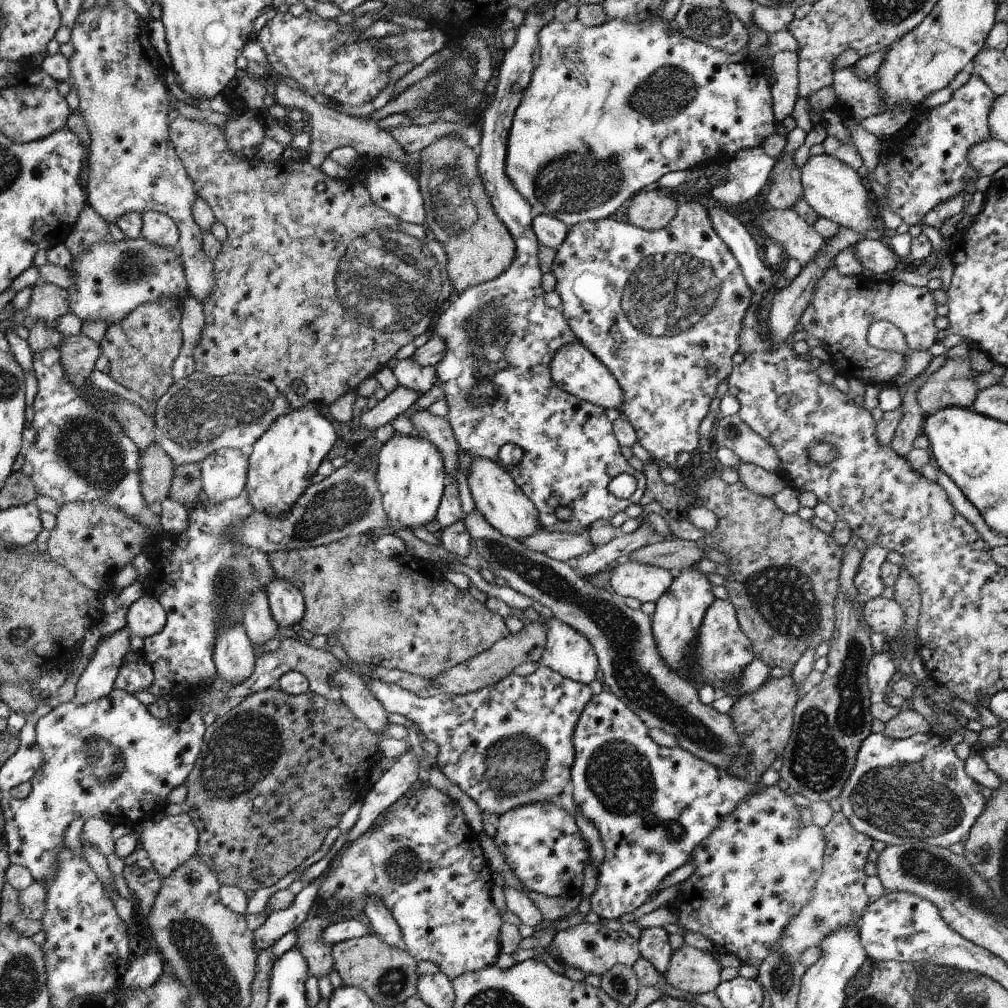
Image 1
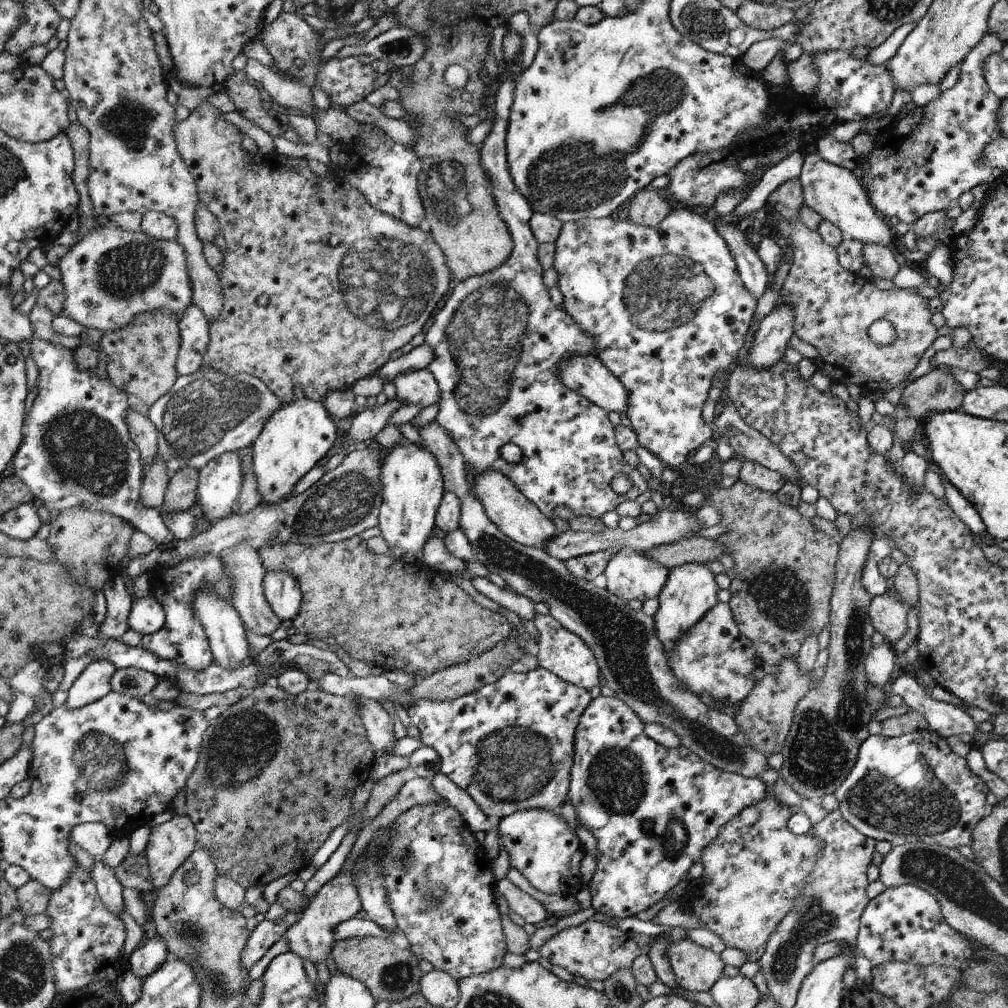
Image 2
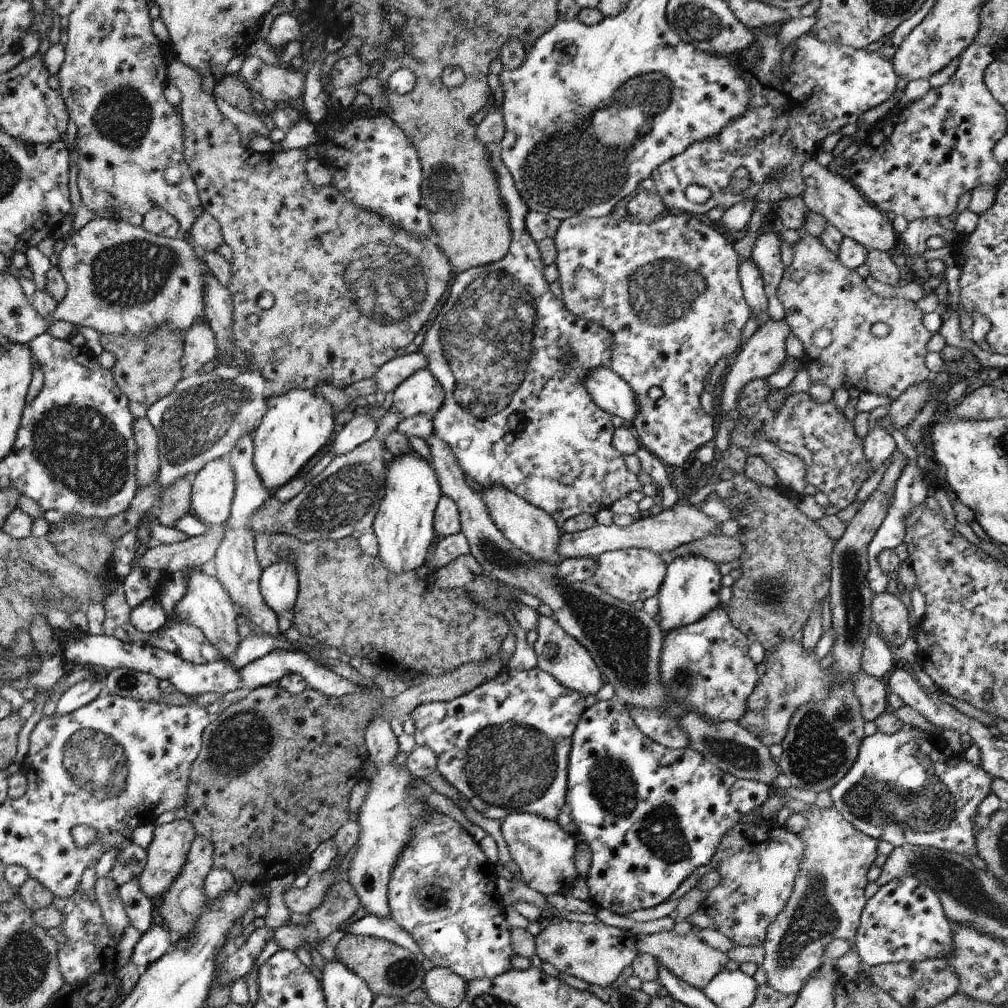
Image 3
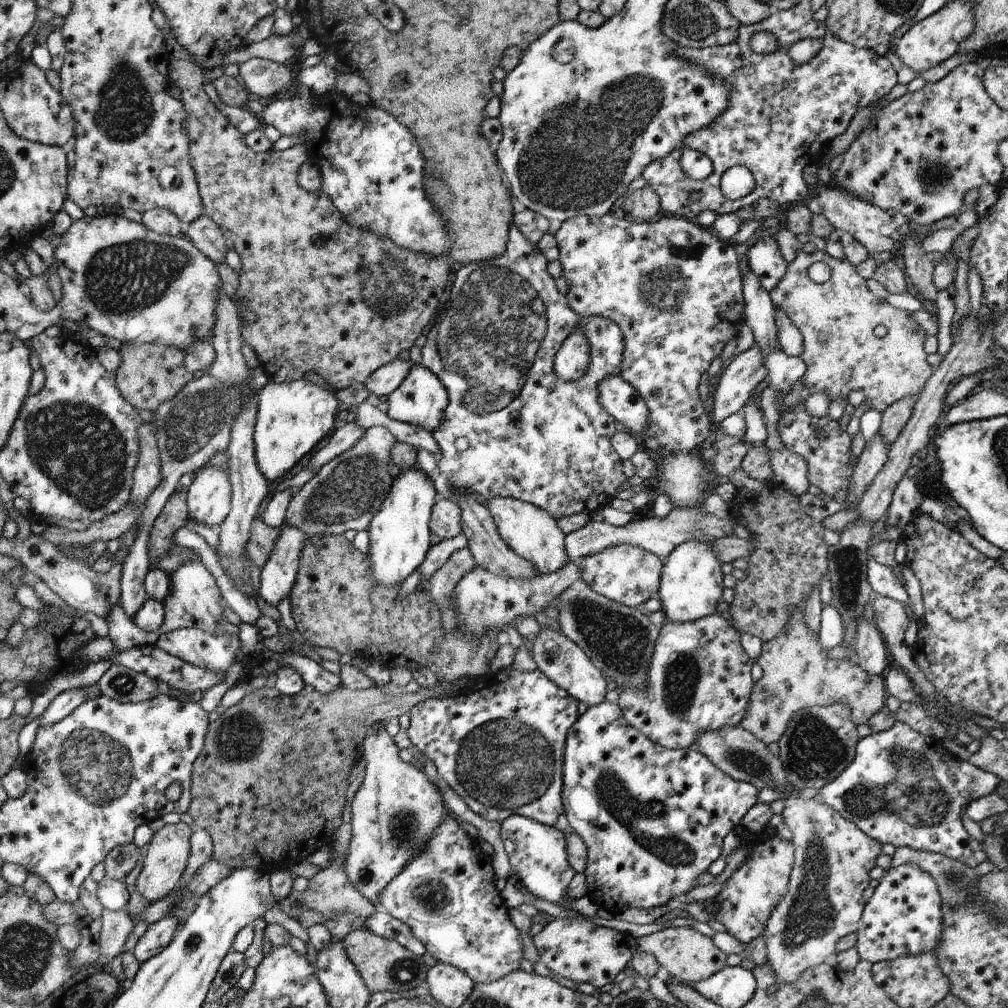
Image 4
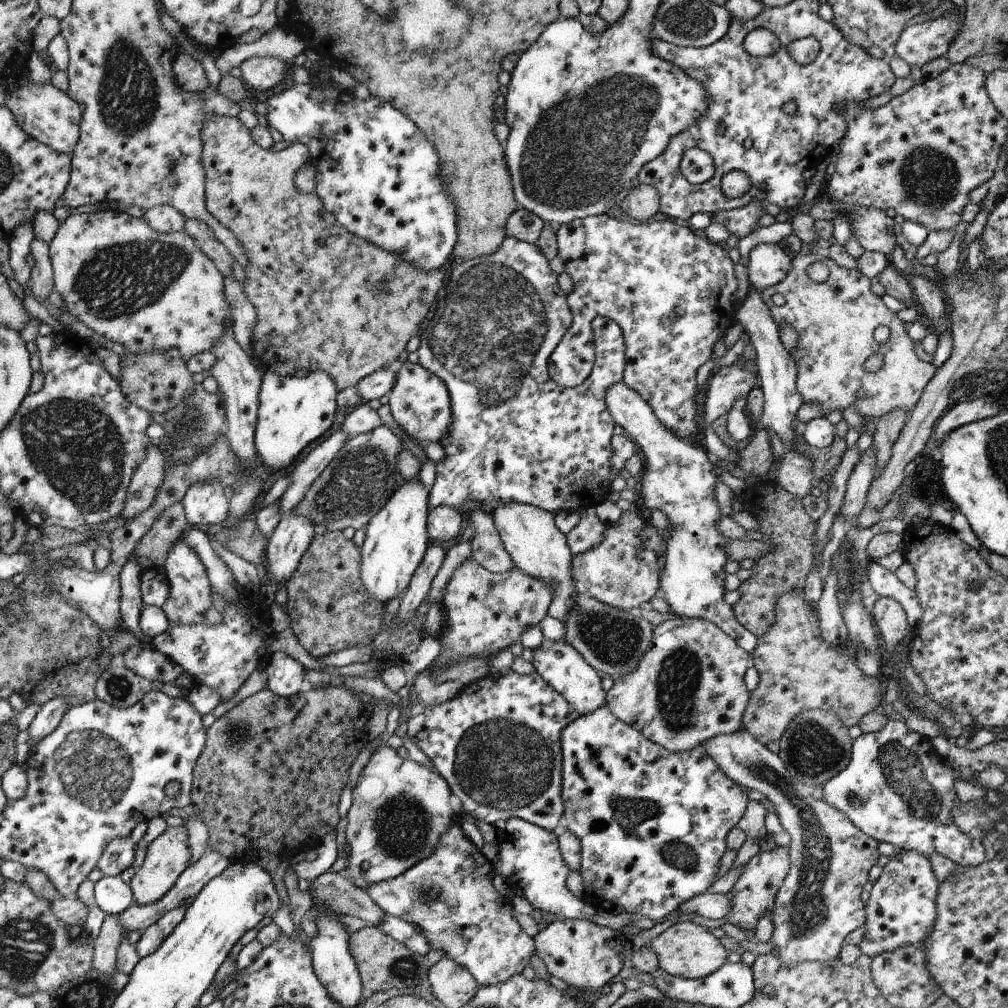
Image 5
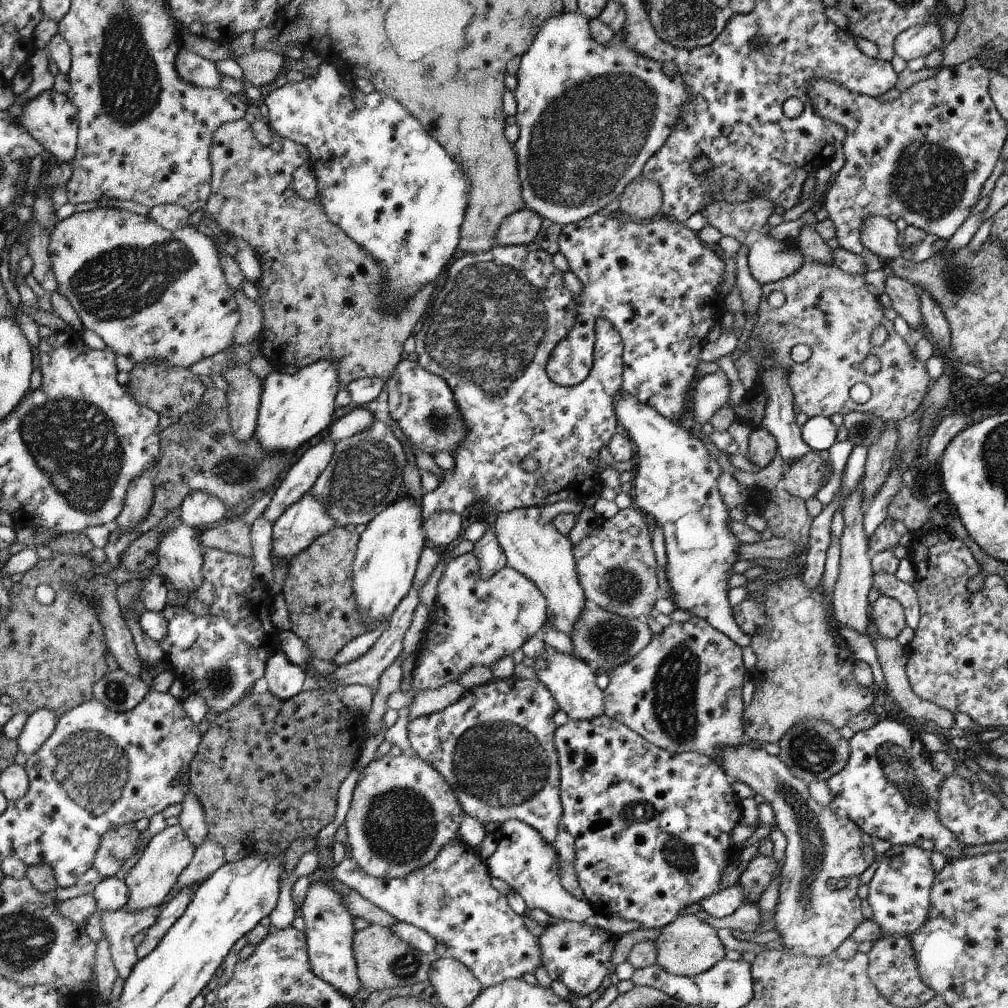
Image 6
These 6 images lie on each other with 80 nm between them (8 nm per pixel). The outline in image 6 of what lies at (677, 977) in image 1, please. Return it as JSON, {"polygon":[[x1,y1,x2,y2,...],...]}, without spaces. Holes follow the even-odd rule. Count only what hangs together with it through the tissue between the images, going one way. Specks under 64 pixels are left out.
{"polygon":[[692,910,664,925,655,943,657,963,670,974,683,977,693,977,700,973,706,973,707,970,712,969,722,961,724,954,726,954,720,938,716,936,714,927,694,915]]}

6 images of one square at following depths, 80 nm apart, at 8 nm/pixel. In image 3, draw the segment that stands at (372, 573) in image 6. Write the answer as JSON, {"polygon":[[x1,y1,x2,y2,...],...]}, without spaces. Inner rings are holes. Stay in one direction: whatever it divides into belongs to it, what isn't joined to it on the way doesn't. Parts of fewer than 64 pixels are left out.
{"polygon":[[414,451,402,454,398,458,391,457,389,465,391,469,388,470,387,497,384,498,382,508,370,530,378,540,378,558,392,574,402,574,426,564,428,547,434,538,435,510,439,507,440,498,444,495,435,468]]}

